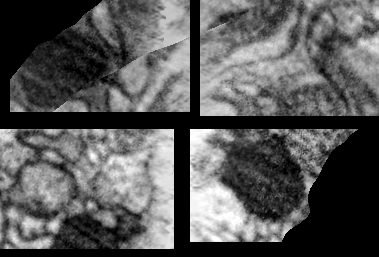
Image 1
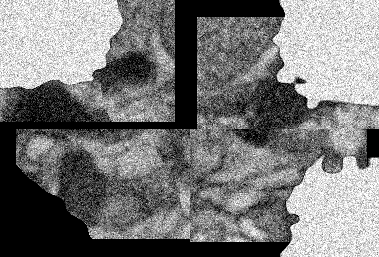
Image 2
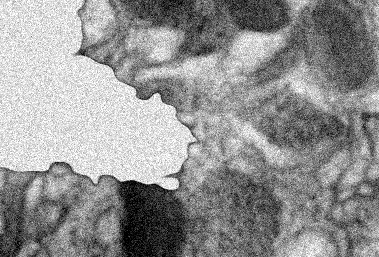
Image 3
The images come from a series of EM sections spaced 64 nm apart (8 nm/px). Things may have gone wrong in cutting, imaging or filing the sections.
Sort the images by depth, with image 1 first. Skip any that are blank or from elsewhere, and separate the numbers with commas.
1, 3, 2

